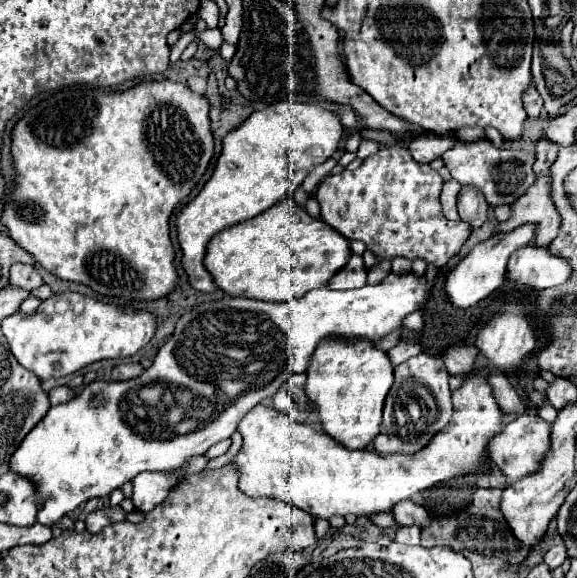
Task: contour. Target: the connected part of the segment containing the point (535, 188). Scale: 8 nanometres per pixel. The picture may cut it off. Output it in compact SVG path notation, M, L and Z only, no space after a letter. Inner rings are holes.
M543 174L535 180L535 184L511 206L511 216L505 222L499 222L495 232L515 230L527 222L537 226L533 244L547 246L559 234L559 212L553 206L549 196L551 188L551 174Z

